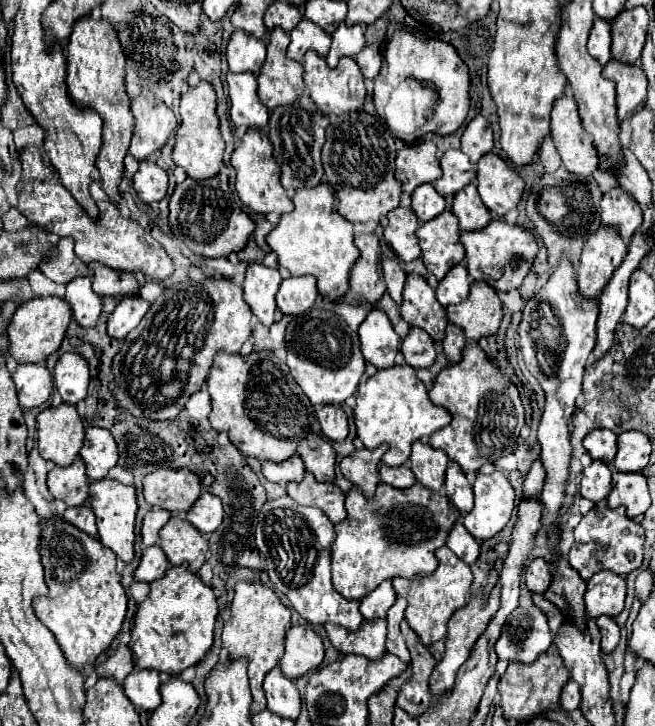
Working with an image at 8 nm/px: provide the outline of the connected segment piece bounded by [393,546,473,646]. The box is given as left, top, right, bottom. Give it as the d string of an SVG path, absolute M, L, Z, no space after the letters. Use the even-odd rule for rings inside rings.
M447 546L437 550L437 560L439 560L439 566L429 576L417 576L417 578L411 578L411 580L393 578L395 594L407 600L405 620L417 632L417 636L421 638L421 642L425 646L431 646L433 642L447 636L447 622L449 622L451 614L467 602L469 586L473 582L471 568L465 562L461 562Z

